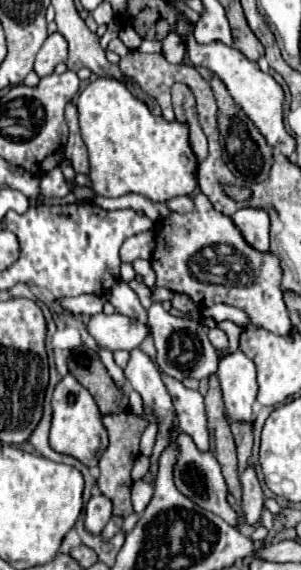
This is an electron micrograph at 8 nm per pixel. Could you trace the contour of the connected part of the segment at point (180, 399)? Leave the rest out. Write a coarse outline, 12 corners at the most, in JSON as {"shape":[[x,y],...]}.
{"shape":[[161,372],[177,426],[209,450],[203,396]]}

